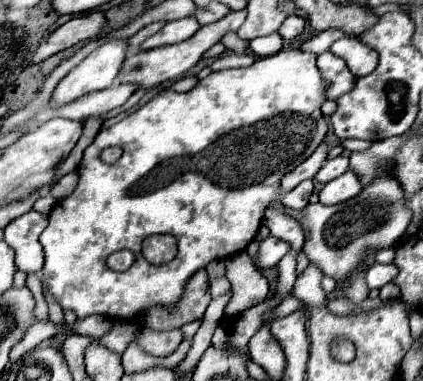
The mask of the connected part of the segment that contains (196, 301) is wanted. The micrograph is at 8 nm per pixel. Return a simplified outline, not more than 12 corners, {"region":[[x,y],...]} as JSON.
{"region":[[208,273],[188,279],[172,307],[150,307],[144,325],[168,331],[202,319],[210,297]]}

